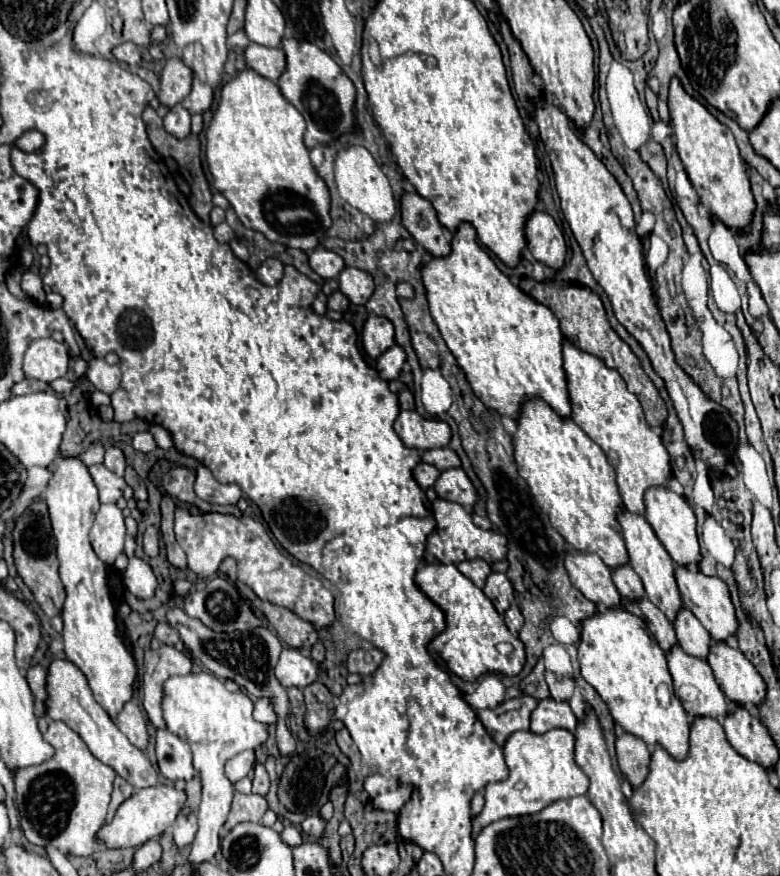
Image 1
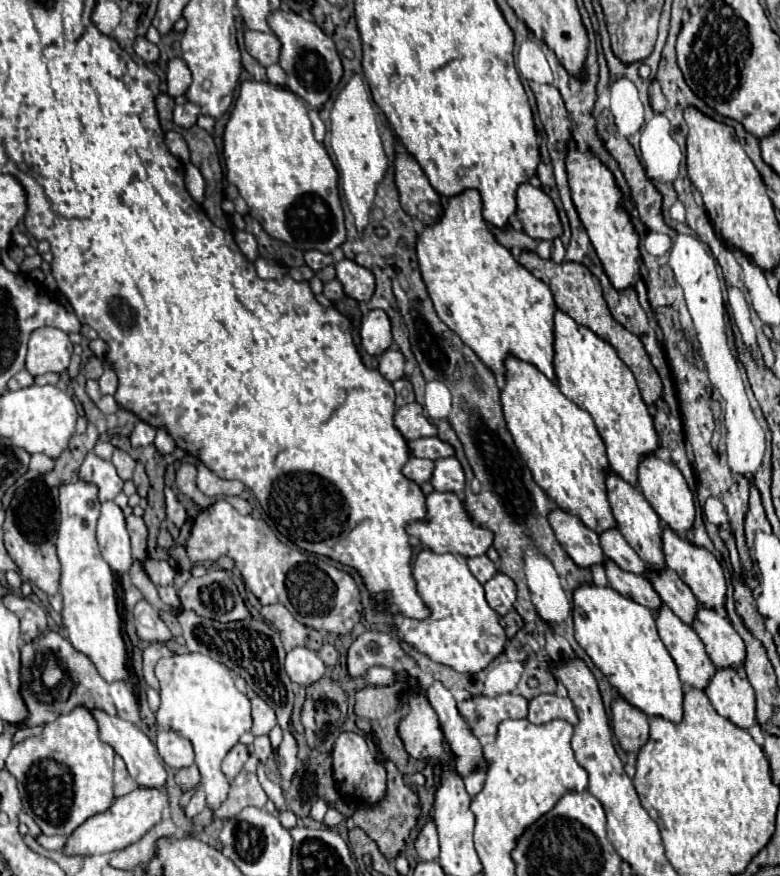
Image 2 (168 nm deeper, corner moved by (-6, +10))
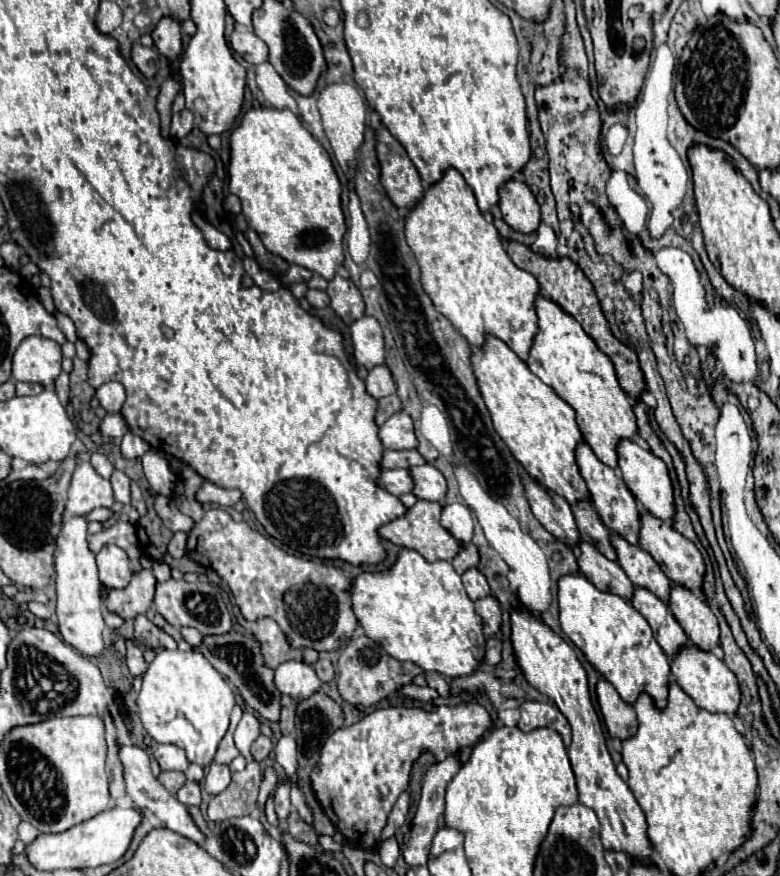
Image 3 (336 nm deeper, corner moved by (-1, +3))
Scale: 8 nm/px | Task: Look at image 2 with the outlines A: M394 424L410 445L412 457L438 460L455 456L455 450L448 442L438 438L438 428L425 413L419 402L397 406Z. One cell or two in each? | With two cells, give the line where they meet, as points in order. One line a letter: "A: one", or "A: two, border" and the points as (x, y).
A: two, border (436, 436), (417, 437), (408, 442)

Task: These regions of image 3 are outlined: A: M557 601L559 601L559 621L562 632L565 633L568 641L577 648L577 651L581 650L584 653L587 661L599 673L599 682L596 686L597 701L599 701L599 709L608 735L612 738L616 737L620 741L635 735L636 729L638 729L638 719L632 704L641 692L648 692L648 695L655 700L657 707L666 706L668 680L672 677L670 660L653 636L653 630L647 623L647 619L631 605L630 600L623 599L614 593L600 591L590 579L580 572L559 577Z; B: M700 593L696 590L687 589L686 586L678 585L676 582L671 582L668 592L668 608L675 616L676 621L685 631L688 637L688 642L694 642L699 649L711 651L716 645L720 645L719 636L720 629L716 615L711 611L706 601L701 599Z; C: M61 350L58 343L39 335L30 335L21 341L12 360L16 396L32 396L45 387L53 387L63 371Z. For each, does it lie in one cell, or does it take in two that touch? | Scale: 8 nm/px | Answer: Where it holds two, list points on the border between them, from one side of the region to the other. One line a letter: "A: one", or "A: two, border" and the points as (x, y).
A: two, border (599, 674), (625, 701), (631, 704)
B: one
C: two, border (16, 382), (38, 382), (44, 387)

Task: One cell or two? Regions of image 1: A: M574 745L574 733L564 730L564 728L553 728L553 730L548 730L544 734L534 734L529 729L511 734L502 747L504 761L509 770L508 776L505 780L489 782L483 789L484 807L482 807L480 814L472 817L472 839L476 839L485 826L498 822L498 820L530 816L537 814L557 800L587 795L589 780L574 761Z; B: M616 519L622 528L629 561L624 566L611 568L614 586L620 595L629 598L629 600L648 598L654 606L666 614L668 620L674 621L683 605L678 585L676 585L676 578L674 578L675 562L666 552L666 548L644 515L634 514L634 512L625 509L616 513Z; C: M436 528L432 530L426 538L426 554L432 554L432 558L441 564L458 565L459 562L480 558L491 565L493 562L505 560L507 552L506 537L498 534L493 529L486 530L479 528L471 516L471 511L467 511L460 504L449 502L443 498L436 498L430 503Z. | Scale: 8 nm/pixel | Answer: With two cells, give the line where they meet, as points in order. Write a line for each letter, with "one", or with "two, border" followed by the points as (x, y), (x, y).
A: one
B: two, border (627, 564), (641, 579), (645, 596)
C: one

